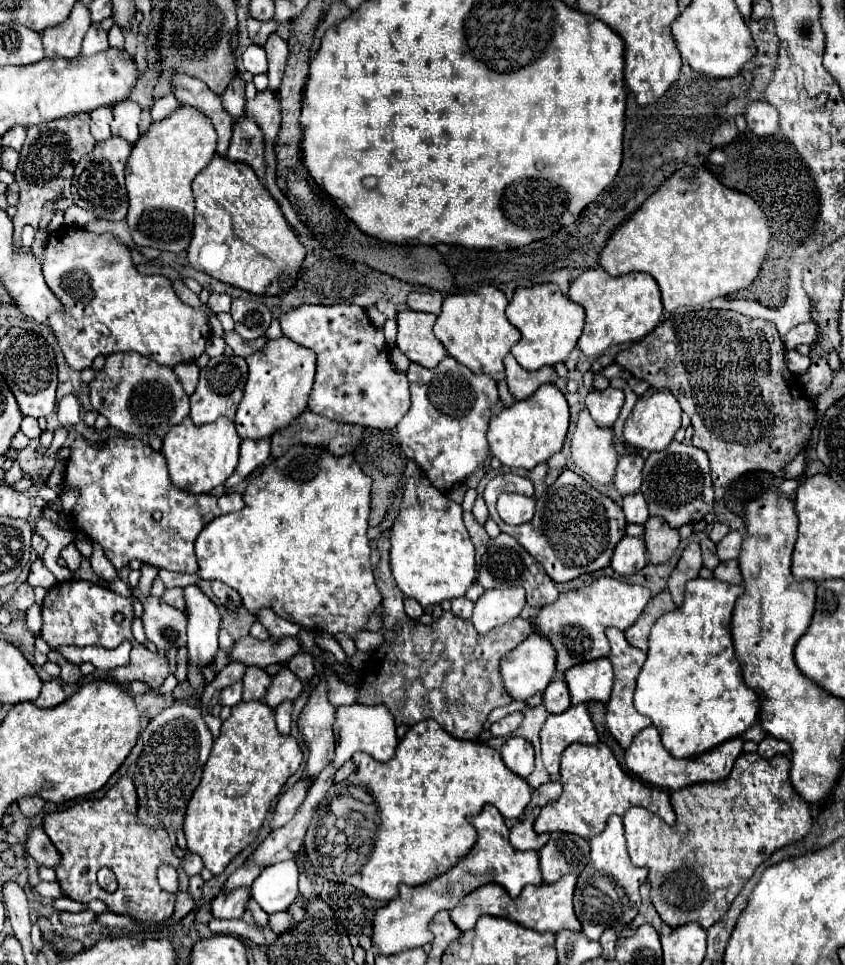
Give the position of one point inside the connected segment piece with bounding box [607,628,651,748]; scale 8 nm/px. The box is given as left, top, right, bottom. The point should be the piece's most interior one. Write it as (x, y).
(623, 720)

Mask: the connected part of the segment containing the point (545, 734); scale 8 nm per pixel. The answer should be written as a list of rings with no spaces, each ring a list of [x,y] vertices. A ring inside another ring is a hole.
[[[585,704],[571,706],[563,714],[547,716],[547,720],[541,728],[541,756],[543,756],[545,770],[553,778],[557,778],[561,752],[569,744],[573,744],[573,742],[595,744],[597,740],[599,738],[597,738],[595,726],[589,718]]]

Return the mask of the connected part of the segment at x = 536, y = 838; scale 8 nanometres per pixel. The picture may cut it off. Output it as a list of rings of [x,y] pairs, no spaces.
[[[535,810],[531,816],[521,820],[511,828],[511,842],[517,850],[541,850],[543,838],[533,830],[533,822],[537,818],[539,810]]]

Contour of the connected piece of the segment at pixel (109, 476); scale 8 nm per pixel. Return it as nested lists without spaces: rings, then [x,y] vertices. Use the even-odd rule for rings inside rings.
[[[125,436],[109,438],[99,448],[89,446],[85,438],[77,438],[71,446],[71,456],[65,468],[65,490],[71,490],[71,488],[81,490],[81,496],[71,512],[71,520],[75,520],[77,530],[85,532],[91,540],[97,540],[103,546],[105,556],[113,562],[117,570],[121,570],[133,558],[137,558],[145,564],[153,564],[157,568],[165,568],[173,572],[197,572],[199,566],[197,566],[193,544],[199,530],[205,524],[209,524],[213,518],[221,514],[237,512],[245,506],[239,494],[223,494],[217,498],[209,494],[193,496],[185,490],[179,490],[169,478],[167,462],[163,454],[155,452],[149,444],[145,446],[137,438],[125,438]],[[155,510],[163,512],[161,522],[151,520],[151,514]]]

